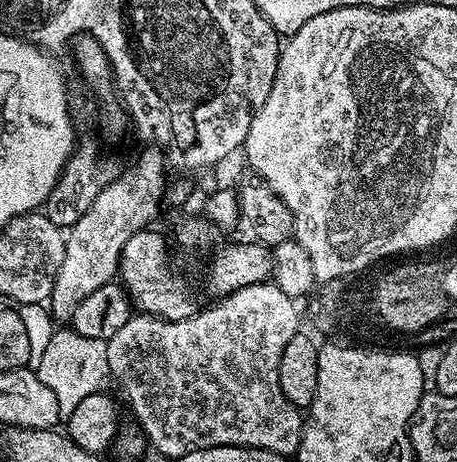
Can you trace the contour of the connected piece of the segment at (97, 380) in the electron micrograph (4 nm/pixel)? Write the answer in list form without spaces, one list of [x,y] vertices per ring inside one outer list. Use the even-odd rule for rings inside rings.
[[[61,327],[58,333],[49,337],[45,346],[40,346],[38,365],[35,365],[37,378],[44,386],[50,387],[59,403],[59,419],[67,421],[75,411],[80,400],[93,393],[100,392],[105,381],[110,380],[109,364],[107,363],[107,341],[103,339],[87,339],[85,335],[73,332],[72,328]]]

